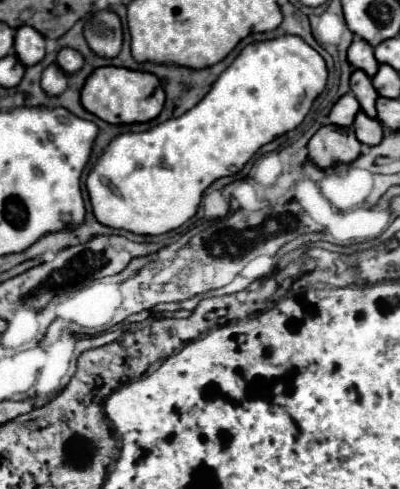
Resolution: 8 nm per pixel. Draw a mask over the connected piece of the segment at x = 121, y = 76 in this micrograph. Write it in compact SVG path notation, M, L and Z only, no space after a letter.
M119 67L95 69L81 91L81 105L85 107L85 111L93 113L95 117L111 125L131 125L131 123L153 121L161 113L163 103L165 103L165 91L155 75L119 69Z

